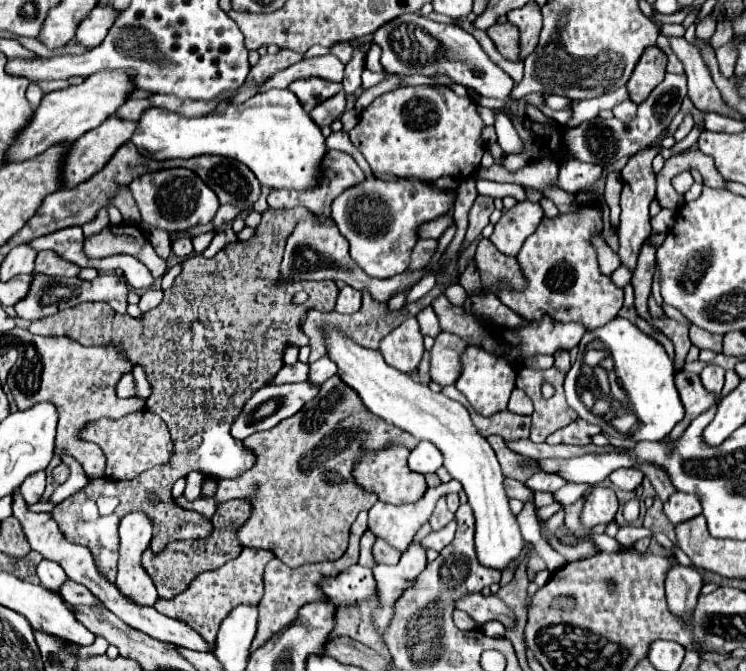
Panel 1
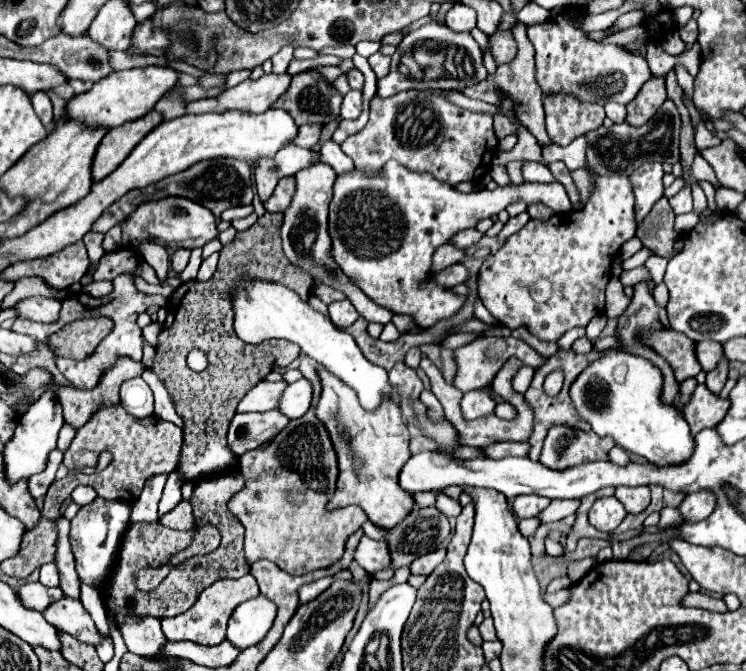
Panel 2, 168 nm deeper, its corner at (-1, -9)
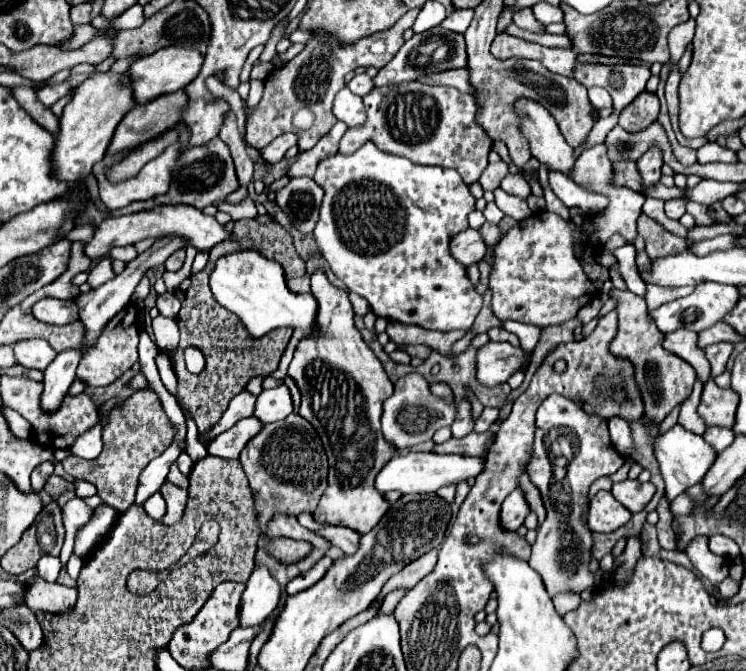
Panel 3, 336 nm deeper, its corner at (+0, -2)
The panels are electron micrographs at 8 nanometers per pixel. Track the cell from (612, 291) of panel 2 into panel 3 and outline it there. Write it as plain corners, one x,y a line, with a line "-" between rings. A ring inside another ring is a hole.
610,289
608,297
616,299
616,311
618,311
618,333
610,345
612,353
620,357
628,357
636,367
636,381
642,389
646,415
660,423
678,403
688,399
692,393
692,385
696,381
696,373
692,365
688,365
684,359
676,357
674,353
664,349
664,333
656,327
656,323
650,319
648,311
644,309
644,297
638,297
630,291
618,291

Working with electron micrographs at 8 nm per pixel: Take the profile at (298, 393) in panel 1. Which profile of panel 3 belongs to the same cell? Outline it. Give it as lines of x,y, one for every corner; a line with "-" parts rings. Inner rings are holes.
250,415
246,419
240,419
234,427
230,427
228,431
220,433
210,445
208,445
208,453
216,455
216,457
226,457
226,459
236,459
240,455
240,451
246,447
246,443
260,433
264,427
264,423
256,417

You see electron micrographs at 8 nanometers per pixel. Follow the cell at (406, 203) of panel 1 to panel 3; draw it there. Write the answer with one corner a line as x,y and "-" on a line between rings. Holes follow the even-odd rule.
368,141
352,155
336,153
320,161
314,181
324,189
314,239
332,273
350,291
360,293
376,315
392,321
438,331
470,329
482,307
482,297
466,277
466,267
450,255
448,243
456,233
468,229
468,215
476,209
476,199
456,171
416,165
404,157
384,153

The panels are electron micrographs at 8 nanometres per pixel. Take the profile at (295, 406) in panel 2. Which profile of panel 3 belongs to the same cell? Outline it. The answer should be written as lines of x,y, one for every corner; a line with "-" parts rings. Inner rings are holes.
282,383
282,385
278,385
274,389
266,389
258,395
254,415
260,417
260,421
264,421
264,423
272,423
272,421
286,419
292,411
294,409
292,409
290,389

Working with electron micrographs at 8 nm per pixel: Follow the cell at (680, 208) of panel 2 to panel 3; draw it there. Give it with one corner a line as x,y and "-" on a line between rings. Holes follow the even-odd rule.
682,199
666,201
666,215
670,219
680,219
684,213
686,213
686,209
684,209
684,201

